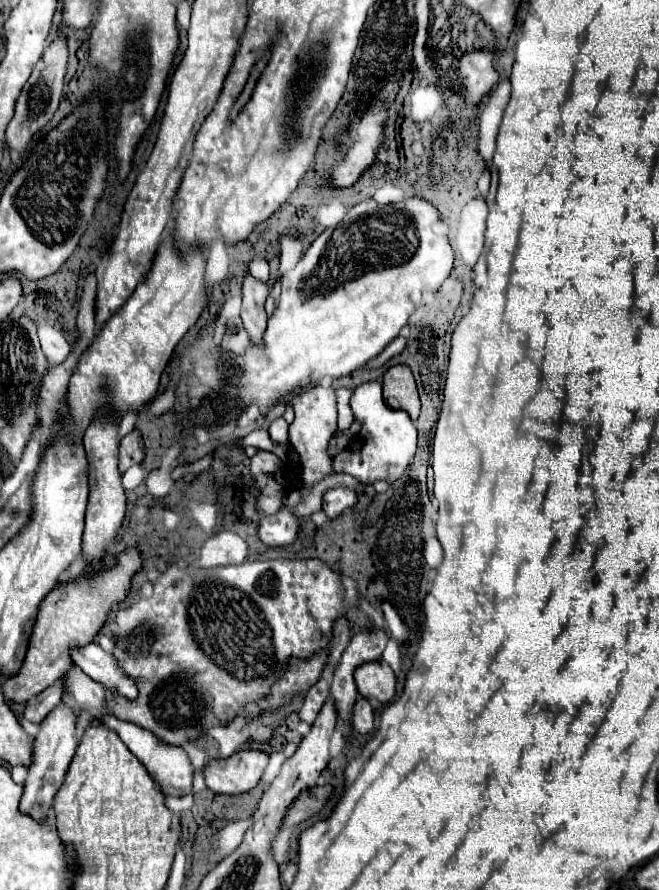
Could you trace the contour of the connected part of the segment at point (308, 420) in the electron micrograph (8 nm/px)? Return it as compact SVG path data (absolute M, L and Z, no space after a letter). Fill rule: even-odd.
M310 387L292 397L292 407L296 411L296 419L290 425L290 445L300 455L300 461L294 463L294 471L300 485L314 485L326 475L332 473L332 459L326 453L328 441L336 433L336 395L330 387Z

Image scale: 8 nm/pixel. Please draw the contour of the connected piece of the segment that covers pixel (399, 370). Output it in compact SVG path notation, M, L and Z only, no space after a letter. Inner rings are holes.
M394 365L384 373L384 401L392 409L404 409L416 421L420 413L420 395L412 371L406 365Z

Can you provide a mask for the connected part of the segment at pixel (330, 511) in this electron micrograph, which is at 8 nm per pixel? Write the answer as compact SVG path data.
M334 487L334 489L328 489L324 493L324 501L322 501L322 509L326 511L326 515L330 519L338 517L346 507L354 507L358 501L356 497L356 491L354 489L348 489L348 487Z

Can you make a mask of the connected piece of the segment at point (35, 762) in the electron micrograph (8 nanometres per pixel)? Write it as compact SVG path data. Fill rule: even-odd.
M58 705L42 721L42 729L32 743L32 761L28 765L28 777L24 781L24 795L20 801L20 811L24 815L30 815L34 821L44 821L46 817L52 817L54 793L58 793L58 787L64 783L70 761L76 753L74 729L76 729L76 715L68 707Z

